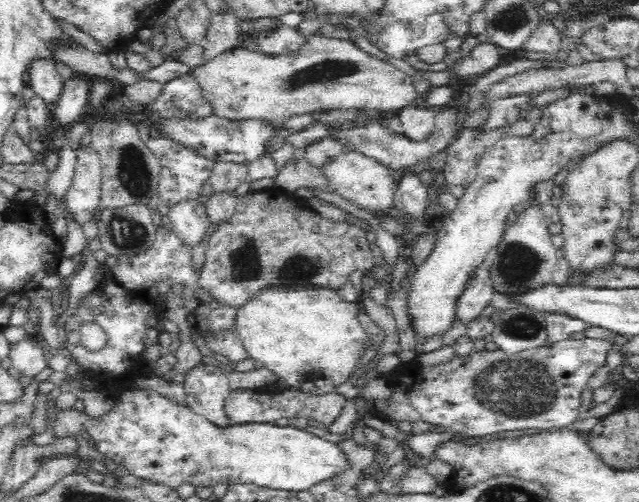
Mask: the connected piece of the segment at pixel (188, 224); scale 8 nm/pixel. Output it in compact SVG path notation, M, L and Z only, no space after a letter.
M197 199L181 201L169 209L168 215L174 235L186 248L192 249L208 238L212 223L207 216L205 206Z

